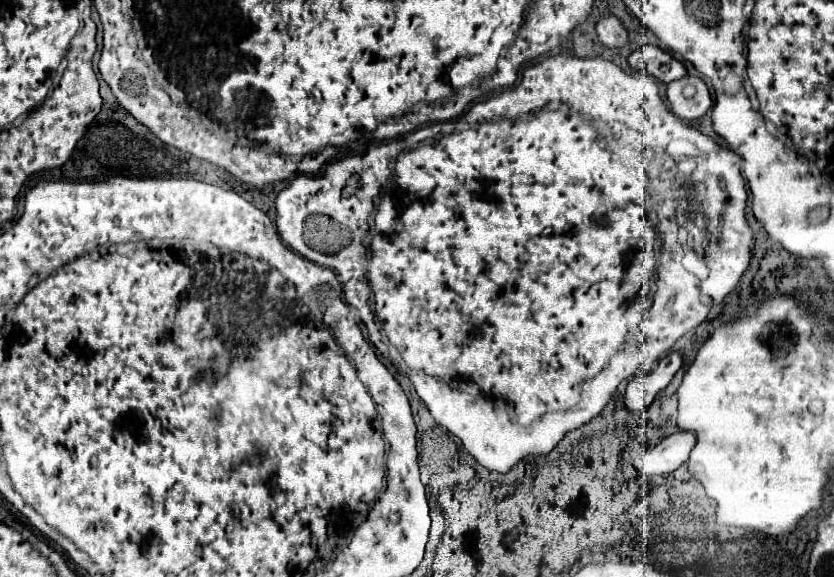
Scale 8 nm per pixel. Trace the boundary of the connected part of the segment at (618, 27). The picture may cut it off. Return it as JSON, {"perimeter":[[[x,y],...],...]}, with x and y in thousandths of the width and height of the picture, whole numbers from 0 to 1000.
{"perimeter":[[[727,26],[715,40],[715,57],[717,68],[727,78],[727,81],[748,81],[753,75],[753,57],[746,47],[743,33],[736,26]]]}

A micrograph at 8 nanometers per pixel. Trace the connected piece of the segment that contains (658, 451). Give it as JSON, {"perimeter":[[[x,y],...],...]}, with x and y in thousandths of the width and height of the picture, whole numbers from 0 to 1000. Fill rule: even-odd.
{"perimeter":[[[806,750],[806,764],[803,757],[796,757],[787,775],[775,778],[767,789],[763,799],[765,823],[799,823],[818,809],[825,799],[832,768],[830,750]]]}

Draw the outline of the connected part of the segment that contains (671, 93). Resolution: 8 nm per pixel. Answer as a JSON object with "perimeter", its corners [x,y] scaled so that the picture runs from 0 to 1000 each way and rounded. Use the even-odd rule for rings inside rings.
{"perimeter":[[[820,130],[813,140],[806,140],[801,147],[801,175],[803,175],[803,189],[808,199],[818,203],[820,210],[832,210],[839,206],[854,182],[851,172],[851,158],[847,151],[847,144],[837,133],[837,130]],[[818,151],[832,151],[832,165],[830,168],[820,168]]]}

